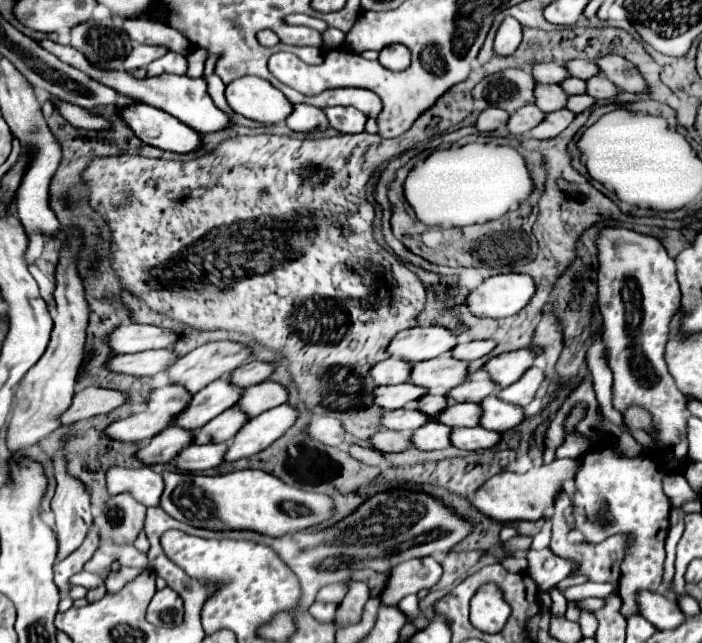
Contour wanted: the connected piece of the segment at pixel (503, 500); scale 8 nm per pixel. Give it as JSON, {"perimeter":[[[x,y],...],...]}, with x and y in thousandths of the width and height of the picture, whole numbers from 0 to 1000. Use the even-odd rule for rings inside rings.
{"perimeter":[[[793,714],[782,723],[756,726],[751,736],[717,733],[717,736],[702,739],[699,745],[694,745],[691,754],[679,764],[679,770],[671,779],[685,798],[691,798],[694,804],[702,804],[714,813],[739,810],[739,807],[765,810],[776,801],[779,788],[788,788],[793,767],[802,764],[802,751],[808,745],[819,742],[822,726],[825,726],[825,714]]]}

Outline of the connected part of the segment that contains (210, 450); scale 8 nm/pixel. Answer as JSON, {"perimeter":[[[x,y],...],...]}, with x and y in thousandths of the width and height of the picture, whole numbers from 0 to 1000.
{"perimeter":[[[292,689],[292,692],[269,692],[255,705],[249,720],[264,733],[292,733],[312,726],[323,705],[323,689]]]}

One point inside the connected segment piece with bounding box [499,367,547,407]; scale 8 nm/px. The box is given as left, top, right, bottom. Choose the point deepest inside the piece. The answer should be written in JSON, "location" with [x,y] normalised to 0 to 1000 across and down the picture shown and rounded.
{"location":[748,607]}

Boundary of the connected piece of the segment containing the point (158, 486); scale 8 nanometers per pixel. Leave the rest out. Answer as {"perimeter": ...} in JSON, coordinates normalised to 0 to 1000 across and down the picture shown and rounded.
{"perimeter":[[[158,723],[150,742],[152,742],[152,760],[158,770],[184,764],[207,788],[226,785],[226,773],[232,767],[232,745],[215,726],[184,729],[172,723]]]}

